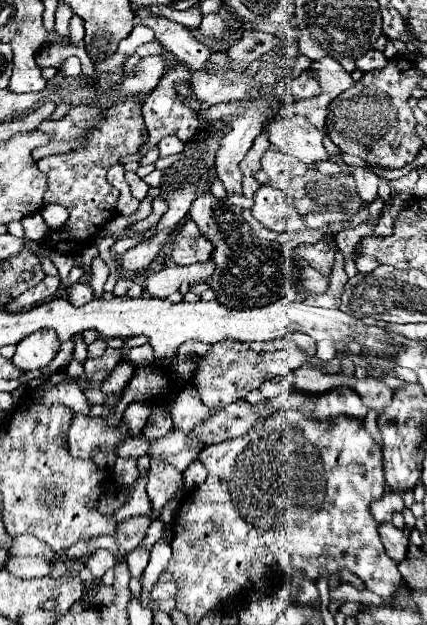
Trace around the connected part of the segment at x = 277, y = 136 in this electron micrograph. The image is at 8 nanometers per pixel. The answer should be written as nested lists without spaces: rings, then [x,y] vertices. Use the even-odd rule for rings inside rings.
[[[274,114],[264,126],[264,132],[280,152],[296,156],[308,168],[312,168],[314,162],[328,158],[326,148],[322,144],[324,132],[312,126],[304,116],[296,114],[290,118],[278,118],[278,114]]]

